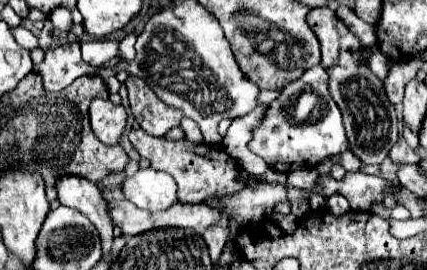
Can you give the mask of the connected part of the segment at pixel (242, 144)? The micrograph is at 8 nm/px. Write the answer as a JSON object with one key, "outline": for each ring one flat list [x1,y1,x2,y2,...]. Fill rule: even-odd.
{"outline":[[258,104,254,112,246,114,244,118,238,118,238,124,234,120,228,128,228,134,222,140,222,148,252,176,260,176,268,170,264,160,260,160,248,150,248,142,252,140,252,134,254,134,252,130,262,122,266,110,268,110,268,104]]}

